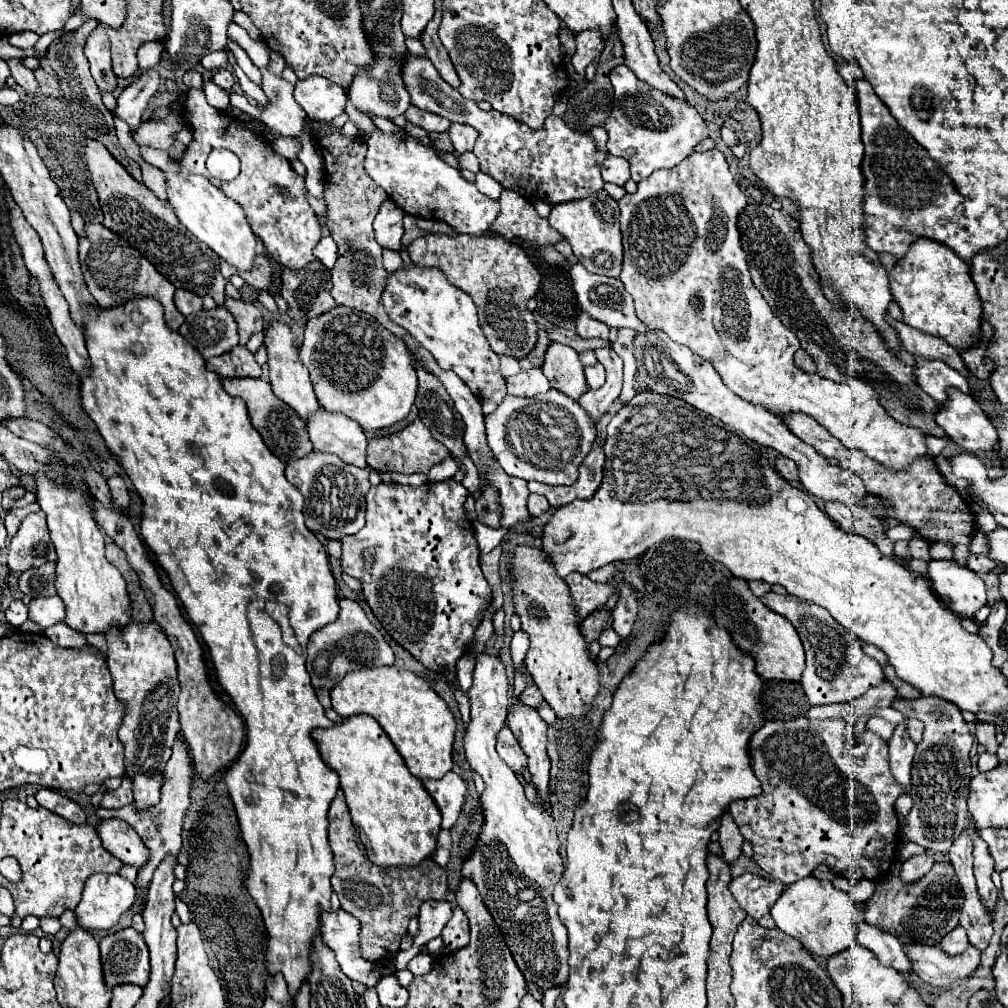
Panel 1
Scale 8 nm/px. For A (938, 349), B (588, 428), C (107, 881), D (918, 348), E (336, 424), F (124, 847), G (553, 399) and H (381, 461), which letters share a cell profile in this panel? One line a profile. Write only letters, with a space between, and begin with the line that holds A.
A D
B G
C
E
F
H

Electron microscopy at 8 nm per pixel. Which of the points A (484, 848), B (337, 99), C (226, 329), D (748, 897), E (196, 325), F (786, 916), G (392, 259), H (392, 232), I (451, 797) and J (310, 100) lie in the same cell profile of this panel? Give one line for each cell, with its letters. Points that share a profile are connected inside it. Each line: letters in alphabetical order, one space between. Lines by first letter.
A
B J
C E
D
F
G
H
I

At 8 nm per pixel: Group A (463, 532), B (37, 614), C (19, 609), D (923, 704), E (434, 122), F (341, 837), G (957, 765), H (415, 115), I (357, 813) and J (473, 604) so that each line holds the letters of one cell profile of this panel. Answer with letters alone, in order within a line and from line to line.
A J
B
C
D G
E H
F
I

